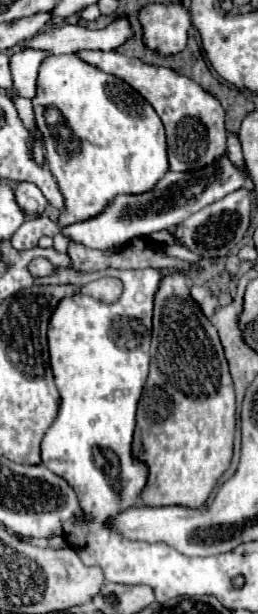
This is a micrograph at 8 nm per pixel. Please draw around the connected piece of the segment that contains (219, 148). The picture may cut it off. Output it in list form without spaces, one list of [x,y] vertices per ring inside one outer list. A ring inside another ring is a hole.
[[[79,51],[77,57],[81,57],[85,63],[105,73],[111,73],[123,79],[153,105],[153,109],[161,117],[167,131],[171,171],[187,171],[193,167],[205,167],[209,165],[209,161],[215,161],[227,151],[225,111],[221,103],[211,93],[207,93],[201,85],[197,85],[193,79],[179,75],[169,67],[149,65],[141,59],[125,57],[117,51]]]

